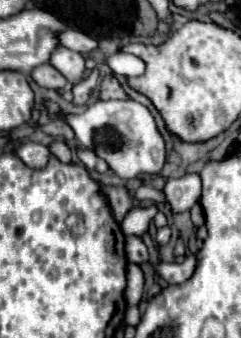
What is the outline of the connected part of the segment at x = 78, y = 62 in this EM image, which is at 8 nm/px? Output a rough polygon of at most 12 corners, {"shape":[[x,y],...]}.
{"shape":[[56,47],[50,63],[70,83],[80,83],[84,55]]}

